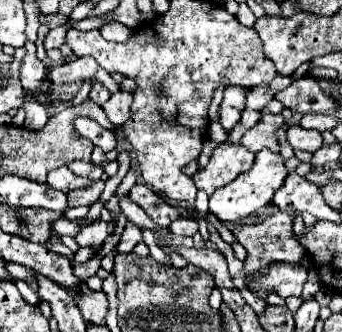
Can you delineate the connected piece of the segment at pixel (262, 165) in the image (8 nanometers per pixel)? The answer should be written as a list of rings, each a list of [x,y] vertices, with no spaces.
[[[263,148],[261,152],[255,154],[255,164],[249,172],[237,176],[237,180],[233,180],[229,186],[221,186],[221,190],[213,192],[213,196],[209,198],[209,212],[223,222],[241,222],[249,214],[269,204],[277,188],[285,182],[285,178],[287,178],[287,166],[281,152],[269,152],[269,148]]]

